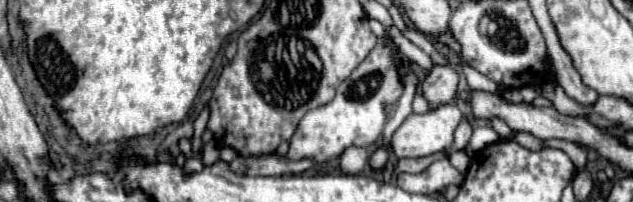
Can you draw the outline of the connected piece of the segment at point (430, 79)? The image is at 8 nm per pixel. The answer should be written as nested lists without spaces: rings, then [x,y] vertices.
[[[435,65],[421,81],[421,95],[427,99],[431,109],[437,109],[439,105],[451,103],[455,99],[457,83],[459,77],[449,65]]]

